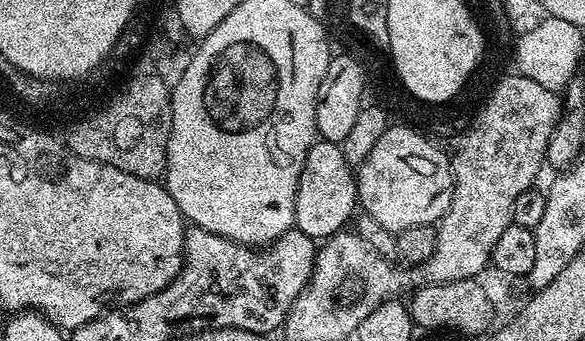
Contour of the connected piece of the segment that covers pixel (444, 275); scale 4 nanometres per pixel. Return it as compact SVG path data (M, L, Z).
M504 75L495 82L483 120L479 122L478 128L471 135L471 141L456 162L457 181L452 185L452 202L443 223L436 225L434 255L430 255L430 259L426 259L422 266L423 280L429 284L467 281L480 275L476 273L482 272L484 268L487 270L492 260L494 243L498 243L502 231L506 231L506 227L512 224L514 199L518 199L522 191L537 184L540 164L545 164L550 137L560 121L562 97L557 90L542 87L542 83L534 83L534 79L523 75L515 76Z

